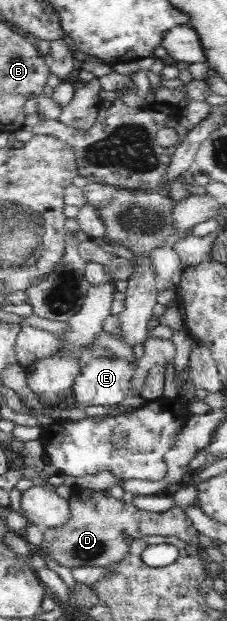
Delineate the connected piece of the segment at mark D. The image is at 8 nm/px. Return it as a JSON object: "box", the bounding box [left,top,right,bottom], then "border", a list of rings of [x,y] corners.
{"box":[39,486,199,568],"border":[[[74,486],[69,500],[71,516],[59,528],[43,529],[43,538],[39,543],[40,552],[52,558],[61,566],[77,568],[77,566],[108,566],[122,560],[128,548],[126,538],[141,535],[176,536],[179,540],[190,544],[199,544],[199,532],[181,507],[156,513],[141,510],[133,503],[125,503],[113,497],[109,491],[94,491]]]}

